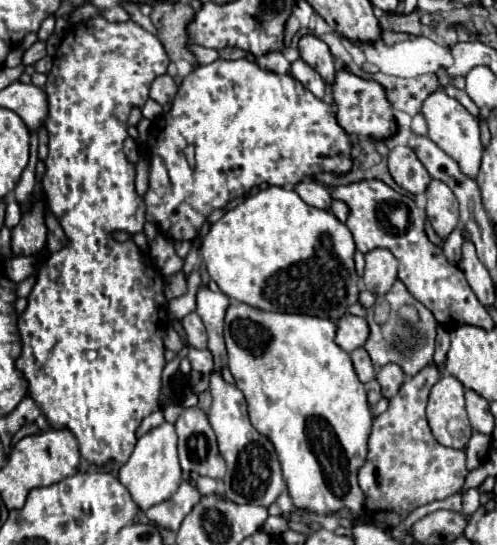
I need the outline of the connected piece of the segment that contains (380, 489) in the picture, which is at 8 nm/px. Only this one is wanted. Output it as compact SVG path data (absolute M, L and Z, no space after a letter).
M431 362L421 372L405 380L397 396L389 400L387 412L379 414L373 422L367 462L359 470L359 486L365 492L367 514L375 520L397 526L415 508L435 500L445 500L465 486L465 452L441 446L425 418L429 390L439 378L441 370Z

